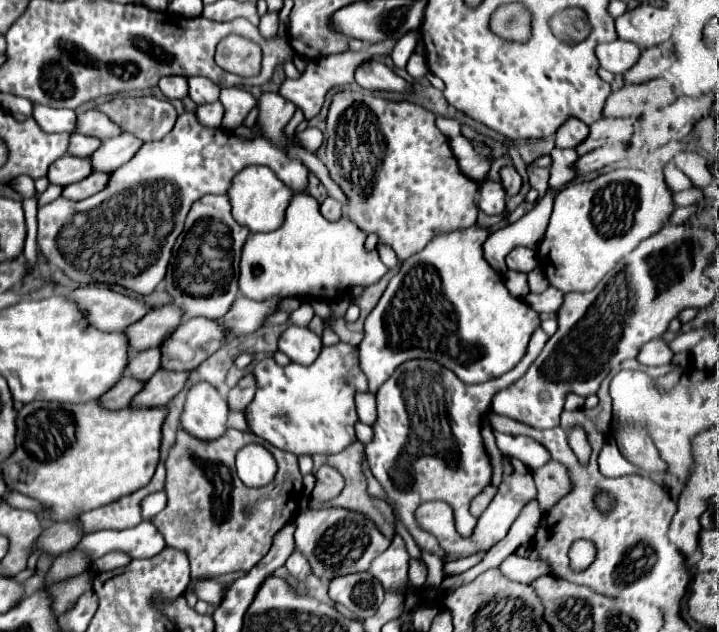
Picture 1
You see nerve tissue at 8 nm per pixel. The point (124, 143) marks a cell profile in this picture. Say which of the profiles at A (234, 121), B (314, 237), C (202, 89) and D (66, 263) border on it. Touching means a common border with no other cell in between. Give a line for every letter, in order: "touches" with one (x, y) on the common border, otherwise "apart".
A: apart
B: apart
C: apart
D: touches (129, 159)

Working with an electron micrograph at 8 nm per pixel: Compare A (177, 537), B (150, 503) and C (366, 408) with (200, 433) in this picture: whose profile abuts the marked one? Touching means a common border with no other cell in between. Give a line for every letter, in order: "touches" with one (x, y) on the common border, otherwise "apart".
A: touches (199, 439)
B: apart
C: apart

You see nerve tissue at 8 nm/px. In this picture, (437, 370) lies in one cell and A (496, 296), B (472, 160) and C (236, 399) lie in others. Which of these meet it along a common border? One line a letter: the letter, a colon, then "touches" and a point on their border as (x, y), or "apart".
A: touches (454, 372)
B: apart
C: apart

